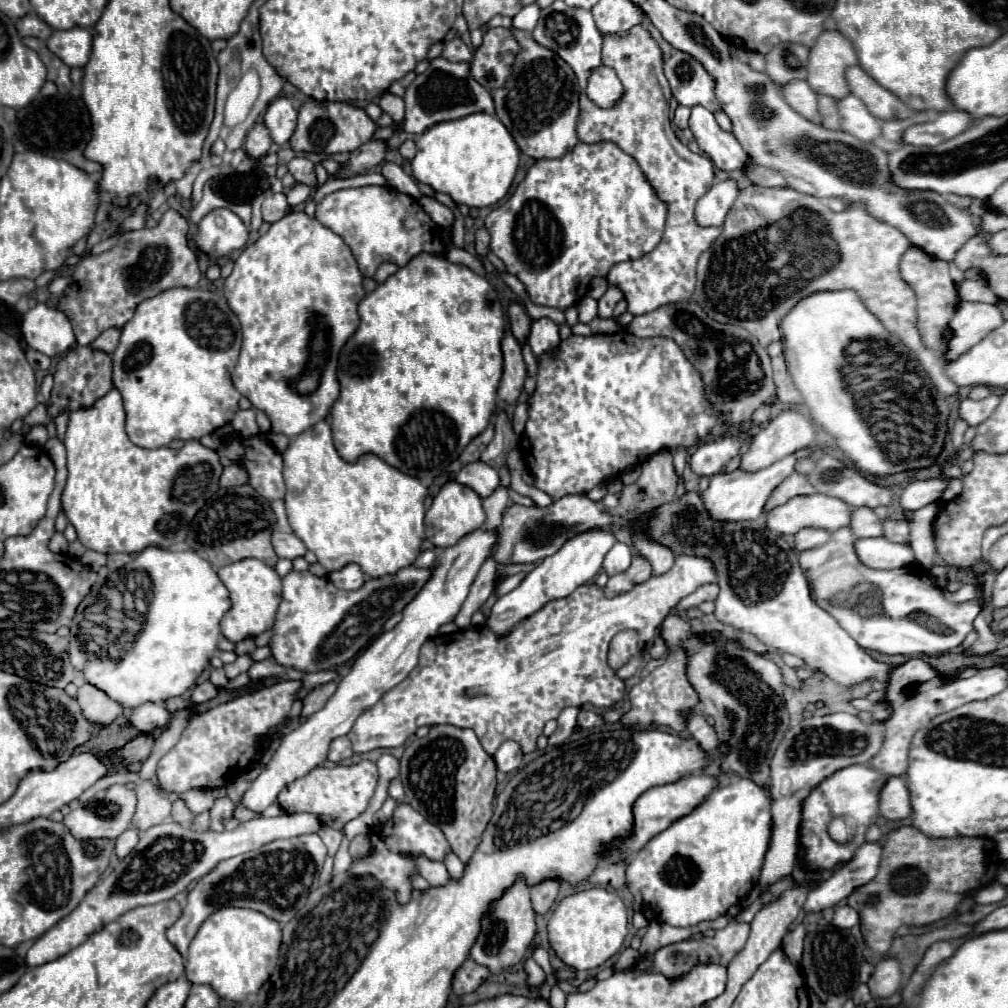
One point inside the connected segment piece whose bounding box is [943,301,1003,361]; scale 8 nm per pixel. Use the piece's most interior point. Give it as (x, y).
(972, 321)

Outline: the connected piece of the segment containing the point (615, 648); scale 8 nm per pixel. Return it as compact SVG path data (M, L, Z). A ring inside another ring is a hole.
M623 631L623 633L617 633L611 641L611 647L609 647L609 665L613 669L619 669L623 667L635 653L639 651L637 647L637 633L635 631Z

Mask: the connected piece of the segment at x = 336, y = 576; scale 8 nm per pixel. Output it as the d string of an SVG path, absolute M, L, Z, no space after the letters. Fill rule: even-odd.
M349 563L339 571L329 573L329 581L337 587L337 589L359 589L365 583L365 573L361 571L359 565Z

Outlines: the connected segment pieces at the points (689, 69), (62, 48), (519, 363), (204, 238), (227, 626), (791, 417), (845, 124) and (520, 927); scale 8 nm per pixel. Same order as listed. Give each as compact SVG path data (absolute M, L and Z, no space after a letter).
M675 51L669 59L665 59L665 77L673 97L681 105L703 105L711 111L721 109L713 91L713 77L691 55Z
M83 27L53 31L47 39L47 47L69 67L83 67L91 53L91 33Z
M511 329L505 331L505 337L501 341L501 349L503 349L503 379L499 385L499 397L505 403L515 403L521 389L523 389L523 381L525 381L525 363L521 357L521 345L519 341L513 337Z
M213 209L199 221L193 243L211 259L221 259L233 249L243 249L247 237L249 231L235 213L229 209Z
M241 559L221 567L217 575L231 595L231 609L225 613L221 621L221 631L229 641L239 643L249 635L257 637L273 627L277 607L281 603L281 577L275 573L273 567L259 559Z
M783 411L771 419L753 439L751 449L743 455L741 469L757 471L801 447L815 441L815 425L809 417L797 411Z
M847 95L845 99L837 101L837 111L841 121L841 131L851 133L853 137L871 143L875 137L881 135L881 119L873 117L867 107L855 95Z
M523 875L515 879L515 883L503 891L503 895L489 903L489 911L481 919L481 931L469 951L477 963L489 967L491 973L501 973L503 969L525 959L525 951L535 937L535 911L529 897L529 885Z

